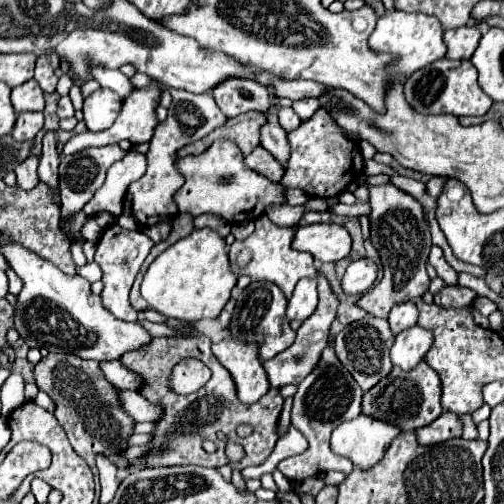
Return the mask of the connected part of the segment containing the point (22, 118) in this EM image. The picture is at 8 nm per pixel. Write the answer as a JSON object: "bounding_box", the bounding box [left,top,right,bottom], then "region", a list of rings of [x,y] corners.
{"bounding_box":[13,113,43,141],"region":[[[19,113],[15,127],[13,127],[13,139],[15,141],[31,141],[43,127],[43,113]]]}

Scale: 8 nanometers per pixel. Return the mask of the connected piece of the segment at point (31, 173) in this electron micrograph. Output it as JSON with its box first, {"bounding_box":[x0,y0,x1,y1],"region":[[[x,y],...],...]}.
{"bounding_box":[15,157,39,189],"region":[[[27,157],[23,163],[19,163],[15,175],[17,175],[17,185],[21,189],[33,189],[39,183],[37,165],[39,165],[39,157]]]}

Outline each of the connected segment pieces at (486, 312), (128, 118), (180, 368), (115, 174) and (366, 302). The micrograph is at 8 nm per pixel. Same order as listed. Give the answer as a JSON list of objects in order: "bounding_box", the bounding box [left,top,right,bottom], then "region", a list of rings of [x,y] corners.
[{"bounding_box":[473,297,497,317],"region":[[[477,297],[473,305],[475,305],[477,311],[485,317],[489,317],[491,313],[497,310],[497,305],[495,305],[491,299],[487,299],[487,297]]]},{"bounding_box":[61,85,161,155],"region":[[[151,85],[151,87],[143,87],[143,89],[135,89],[125,101],[123,101],[123,107],[121,107],[121,113],[117,117],[117,121],[105,129],[105,131],[83,131],[83,133],[77,133],[73,135],[65,145],[63,145],[63,151],[61,155],[73,155],[77,151],[83,151],[87,147],[103,147],[103,145],[111,145],[111,143],[119,143],[121,139],[129,139],[133,145],[137,143],[143,143],[143,141],[149,141],[151,135],[153,135],[153,129],[157,125],[157,119],[155,119],[155,107],[157,107],[157,101],[159,101],[159,95],[161,91],[157,89],[157,85]]]},{"bounding_box":[169,359,211,395],"region":[[[181,359],[169,377],[169,389],[177,395],[189,395],[199,391],[211,377],[211,369],[199,359]]]},{"bounding_box":[83,149,147,217],"region":[[[135,149],[127,151],[127,155],[117,161],[109,171],[103,187],[93,195],[91,201],[85,203],[83,211],[93,217],[101,211],[109,211],[111,215],[119,217],[123,209],[123,197],[127,187],[137,181],[147,171],[147,157]]]},{"bounding_box":[357,175,431,317],"region":[[[361,175],[357,183],[369,189],[369,207],[371,207],[371,213],[369,213],[371,237],[369,239],[373,247],[379,251],[383,271],[385,271],[379,285],[373,285],[367,293],[363,293],[357,305],[375,317],[387,317],[393,305],[421,297],[429,289],[431,279],[425,271],[425,263],[431,249],[429,223],[425,219],[421,203],[409,193],[397,189],[395,185],[391,183],[381,187],[367,185],[367,175]]]}]

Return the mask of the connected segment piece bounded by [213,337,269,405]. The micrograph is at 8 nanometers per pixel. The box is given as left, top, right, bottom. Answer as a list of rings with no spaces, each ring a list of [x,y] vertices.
[[[225,337],[221,343],[213,345],[213,353],[219,363],[231,373],[237,387],[237,399],[241,403],[257,403],[269,391],[267,375],[253,343]]]

